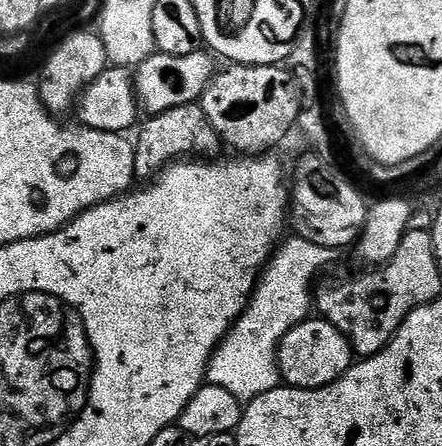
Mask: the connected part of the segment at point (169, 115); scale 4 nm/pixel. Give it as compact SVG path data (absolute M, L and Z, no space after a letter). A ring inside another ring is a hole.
M199 102L182 104L178 108L170 108L161 114L153 114L147 119L149 122L144 127L139 127L140 135L134 138L136 159L134 168L137 179L148 180L157 172L164 169L165 165L173 160L188 160L193 156L216 156L222 141L218 132L211 126L206 113L203 112Z

